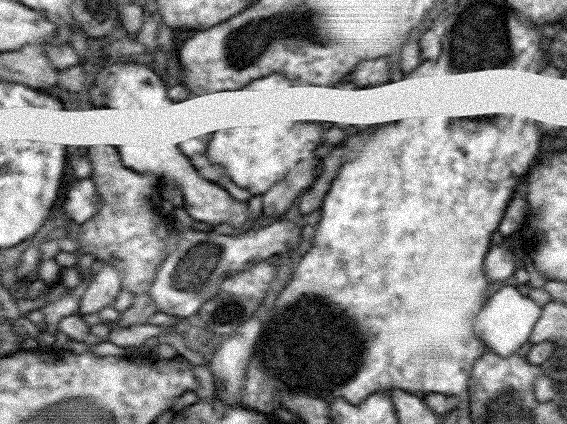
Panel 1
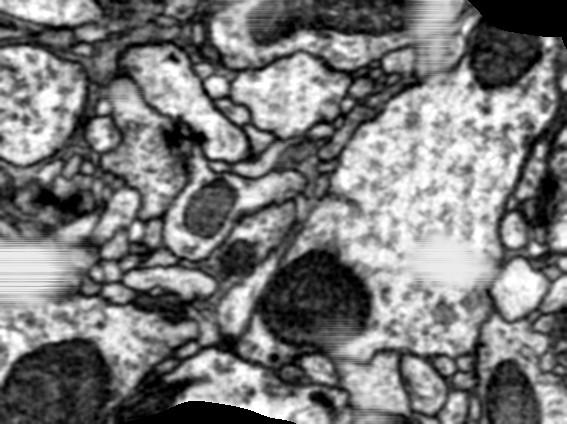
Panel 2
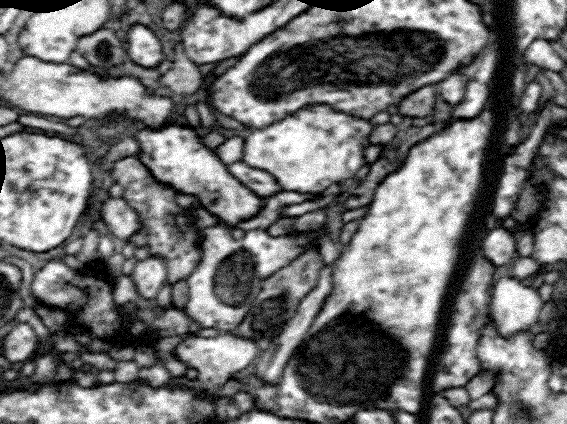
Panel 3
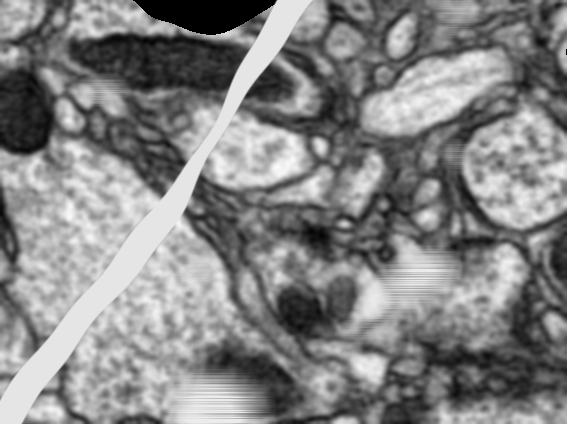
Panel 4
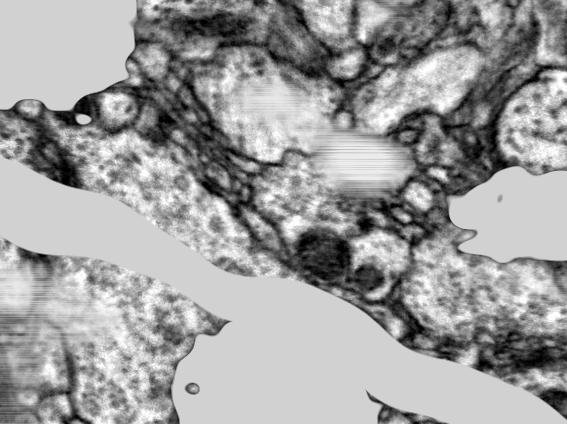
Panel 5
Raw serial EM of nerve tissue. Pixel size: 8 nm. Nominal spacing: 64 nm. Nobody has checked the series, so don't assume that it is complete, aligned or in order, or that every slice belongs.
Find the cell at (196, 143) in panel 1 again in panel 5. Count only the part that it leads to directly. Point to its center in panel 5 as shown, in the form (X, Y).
(342, 122)

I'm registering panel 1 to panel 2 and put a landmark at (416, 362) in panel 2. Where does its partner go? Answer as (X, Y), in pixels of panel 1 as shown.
(412, 401)

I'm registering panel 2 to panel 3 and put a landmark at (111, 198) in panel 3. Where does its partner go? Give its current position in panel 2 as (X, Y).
(101, 118)

